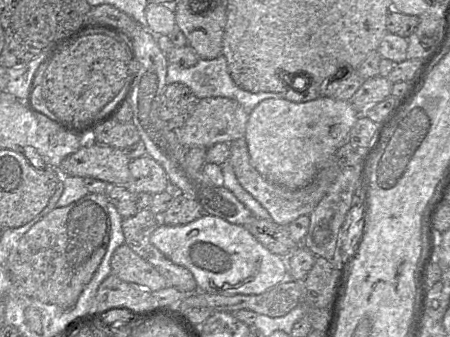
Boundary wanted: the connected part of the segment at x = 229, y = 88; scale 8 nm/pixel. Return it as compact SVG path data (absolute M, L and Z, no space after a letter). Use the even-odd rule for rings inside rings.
M223 54L214 59L199 58L194 66L188 68L168 63L166 83L182 83L199 99L234 99L249 112L266 99L284 98L283 93L250 93L238 87L230 76L227 59Z

